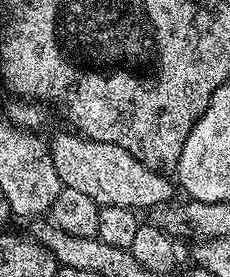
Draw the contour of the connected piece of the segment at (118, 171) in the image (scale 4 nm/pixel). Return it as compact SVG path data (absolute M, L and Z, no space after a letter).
M77 132L69 133L58 134L48 142L56 176L63 186L76 188L76 192L88 196L100 208L111 206L143 212L142 210L150 210L153 206L164 205L173 196L174 190L176 194L175 183L171 179L170 183L163 171L140 164L132 152L116 144L84 138Z

